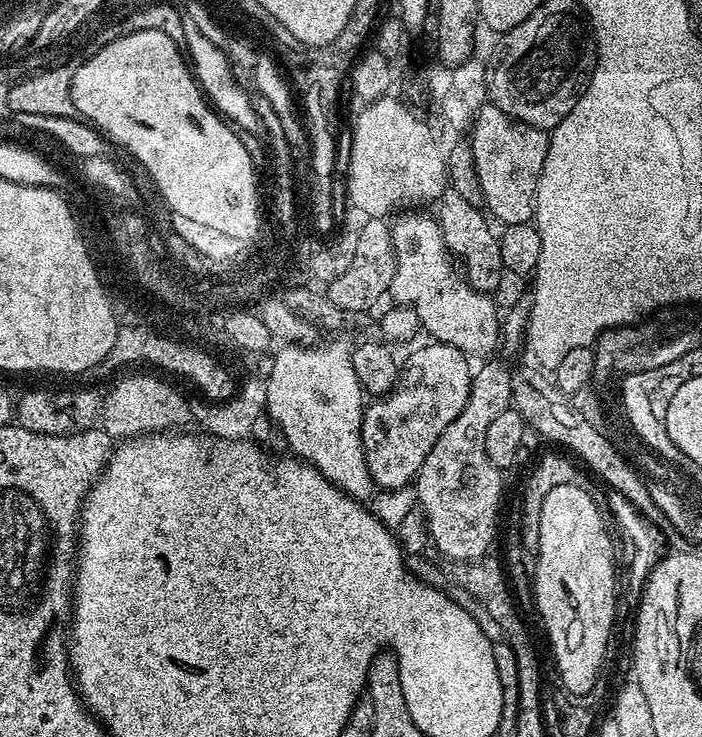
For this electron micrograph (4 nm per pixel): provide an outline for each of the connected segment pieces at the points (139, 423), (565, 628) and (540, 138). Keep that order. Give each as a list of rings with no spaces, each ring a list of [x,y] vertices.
[[[124,376],[109,390],[108,397],[103,397],[98,424],[113,438],[131,438],[180,430],[191,420],[188,400],[174,385],[156,376]]]
[[[559,484],[558,486],[554,486],[554,490],[550,490],[550,494],[546,494],[546,502],[542,502],[542,514],[538,518],[538,546],[536,547],[536,551],[534,553],[534,568],[536,564],[536,608],[540,611],[540,616],[544,619],[544,628],[548,631],[548,640],[552,643],[552,656],[556,659],[556,668],[560,671],[560,680],[564,683],[562,686],[564,692],[569,692],[570,694],[574,694],[575,696],[584,698],[589,695],[588,691],[591,690],[592,687],[596,684],[596,679],[600,676],[600,667],[604,664],[604,655],[608,652],[608,639],[612,636],[612,623],[616,620],[616,556],[612,553],[612,540],[608,537],[608,528],[604,525],[604,516],[600,513],[600,508],[598,505],[592,501],[592,496],[587,492],[587,487],[581,486],[579,484]]]
[[[490,102],[478,110],[470,129],[470,143],[484,195],[484,208],[493,221],[501,220],[501,225],[507,226],[527,224],[533,219],[538,178],[546,162],[548,138],[549,133],[545,129],[510,118],[510,114],[498,110],[498,106]]]

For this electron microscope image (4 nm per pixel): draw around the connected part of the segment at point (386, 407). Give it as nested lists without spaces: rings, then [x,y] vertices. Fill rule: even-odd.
[[[427,342],[416,348],[399,365],[396,384],[387,395],[373,399],[365,407],[362,418],[362,450],[366,454],[366,466],[370,470],[373,485],[380,490],[407,489],[415,481],[416,472],[426,462],[430,446],[442,438],[442,430],[462,414],[466,398],[470,398],[470,386],[474,368],[462,350],[449,344]]]

